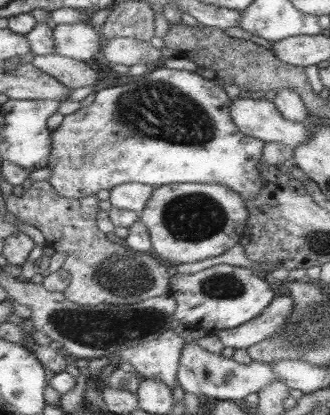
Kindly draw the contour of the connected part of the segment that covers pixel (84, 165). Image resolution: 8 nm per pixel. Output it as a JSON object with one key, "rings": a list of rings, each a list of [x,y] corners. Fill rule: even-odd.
{"rings":[[[161,67],[156,68],[154,71],[148,70],[135,80],[136,82],[130,82],[130,84],[108,86],[95,91],[95,97],[90,105],[81,106],[75,112],[64,115],[60,124],[49,132],[50,150],[47,154],[47,164],[45,167],[50,168],[50,176],[47,179],[48,184],[52,186],[58,196],[66,196],[80,200],[82,196],[95,195],[98,190],[109,191],[116,185],[127,182],[138,182],[152,187],[172,183],[216,183],[237,192],[244,202],[259,191],[263,182],[259,177],[258,171],[255,169],[255,162],[261,158],[264,142],[256,138],[244,136],[244,133],[241,133],[237,129],[237,126],[232,122],[228,112],[228,105],[231,100],[228,99],[226,93],[214,83],[213,77],[200,71],[191,72]]]}

